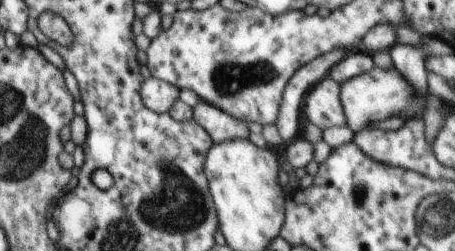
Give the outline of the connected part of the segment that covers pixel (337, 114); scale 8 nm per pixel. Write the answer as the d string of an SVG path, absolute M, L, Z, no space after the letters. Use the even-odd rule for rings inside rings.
M329 75L307 95L304 113L321 130L346 126L347 119L340 99L341 85Z

